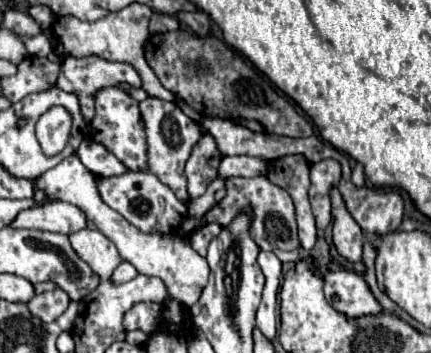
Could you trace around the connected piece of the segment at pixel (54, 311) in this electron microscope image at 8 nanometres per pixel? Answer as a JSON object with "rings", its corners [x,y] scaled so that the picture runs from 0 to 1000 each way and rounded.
{"rings":[[[130,816],[121,827],[97,827],[84,833],[60,867],[74,895],[93,901],[97,912],[125,912],[158,867],[162,844],[144,816]]]}

